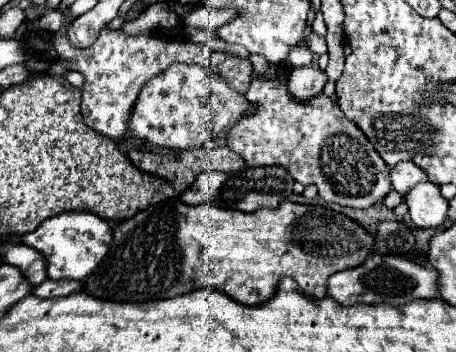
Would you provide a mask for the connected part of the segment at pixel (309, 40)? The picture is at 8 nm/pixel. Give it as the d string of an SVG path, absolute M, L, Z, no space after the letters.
M309 31L309 35L305 37L305 41L303 41L315 55L321 55L321 53L325 53L327 51L327 45L325 45L325 39L323 37L319 37L315 31Z

